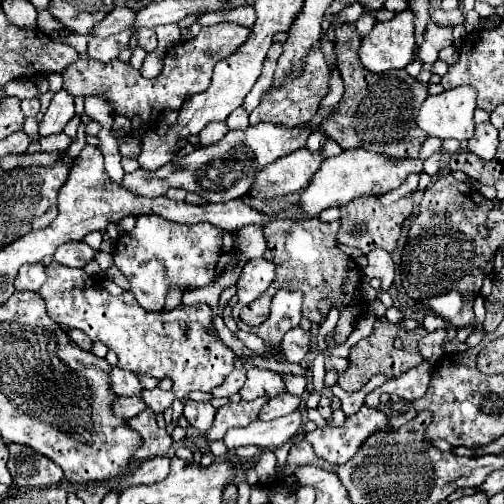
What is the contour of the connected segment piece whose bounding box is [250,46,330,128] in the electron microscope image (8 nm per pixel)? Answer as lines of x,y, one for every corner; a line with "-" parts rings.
314,46
312,52
304,58
304,74
298,78
288,78
286,84
282,86
282,90
274,90
270,88
264,98
260,100
258,108
252,110
250,114
250,124
260,124
260,122
270,122
270,124
278,124
278,126
298,126
298,124
306,124
310,122
310,118
316,114
320,100
328,94
328,80
330,80
330,68
326,66
326,60
322,56
320,46

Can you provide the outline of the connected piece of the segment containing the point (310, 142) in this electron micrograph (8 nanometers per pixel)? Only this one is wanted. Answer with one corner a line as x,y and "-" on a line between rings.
320,128
316,132
310,134
307,140
306,148
309,149
311,152
315,152
322,148
324,142
327,140
326,134

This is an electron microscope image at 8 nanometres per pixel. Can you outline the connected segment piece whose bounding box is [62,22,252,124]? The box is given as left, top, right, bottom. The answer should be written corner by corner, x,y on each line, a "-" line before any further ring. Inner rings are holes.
232,22
204,26
196,38
178,44
176,56
170,56
170,52
166,54
162,74
152,80
142,78
138,70
134,70
128,62
122,62
120,58
114,58
108,63
78,58
62,72
64,90
68,90
72,96
102,96
109,101
116,113
126,114
128,118
138,116
146,124
156,124
160,112
178,110
178,106
182,106
182,102
190,98
190,94
204,92
210,86
214,64
220,58
234,54
248,40
250,34
252,28

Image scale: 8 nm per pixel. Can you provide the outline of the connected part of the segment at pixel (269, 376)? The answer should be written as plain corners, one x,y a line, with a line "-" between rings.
250,368
246,372
248,380
240,390
242,400
254,400
258,396
268,396
274,398
278,394
284,392
284,380
280,378
280,374
272,372
272,370
258,370
258,368

